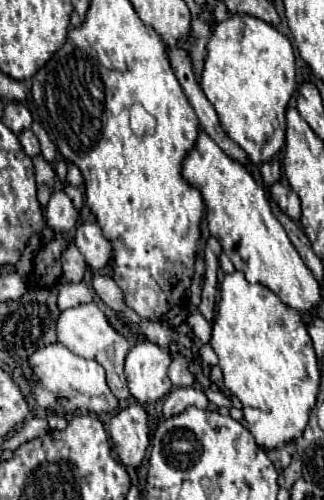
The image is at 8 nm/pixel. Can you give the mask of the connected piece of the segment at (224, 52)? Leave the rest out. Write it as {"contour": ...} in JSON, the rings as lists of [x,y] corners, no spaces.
{"contour":[[[238,16],[244,30],[240,38],[232,36],[232,24],[220,22],[206,46],[206,58],[204,58],[204,70],[200,74],[200,86],[206,94],[206,98],[214,104],[220,124],[224,132],[234,140],[248,156],[248,162],[252,166],[260,166],[264,162],[270,162],[284,146],[284,132],[286,132],[286,108],[288,100],[296,90],[296,64],[294,64],[294,52],[292,44],[286,36],[282,36],[272,24],[258,20],[254,16]]]}

